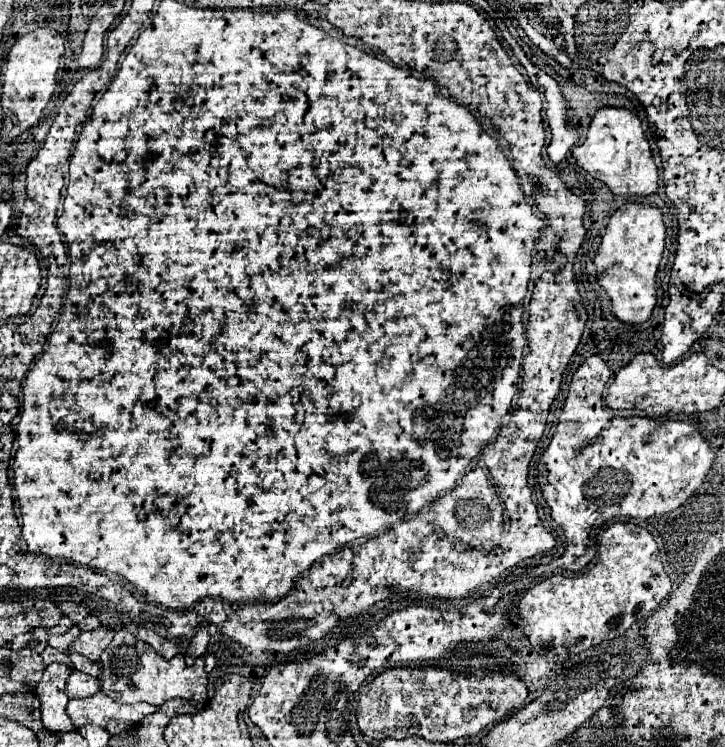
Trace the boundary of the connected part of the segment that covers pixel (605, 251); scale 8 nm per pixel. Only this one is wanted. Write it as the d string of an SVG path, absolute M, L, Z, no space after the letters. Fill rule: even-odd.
M625 202L611 216L601 246L595 254L595 268L601 286L611 300L611 312L627 324L645 322L655 308L657 268L665 250L665 222L661 208L641 202Z

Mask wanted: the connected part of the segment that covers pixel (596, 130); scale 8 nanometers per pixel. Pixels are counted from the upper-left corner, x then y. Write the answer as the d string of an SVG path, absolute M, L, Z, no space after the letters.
M613 106L599 108L589 124L585 142L573 148L573 156L579 166L583 166L597 180L605 182L613 194L647 196L657 192L659 170L655 166L651 146L645 138L641 120L635 110L613 108Z

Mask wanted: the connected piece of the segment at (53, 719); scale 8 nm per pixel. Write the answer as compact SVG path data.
M53 662L45 668L43 678L35 686L35 694L41 702L41 720L47 730L69 730L69 726L63 724L63 712L67 706L65 682L67 666Z

